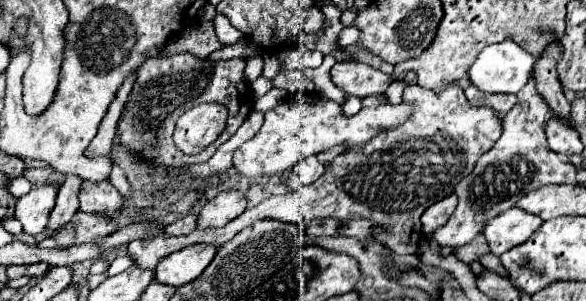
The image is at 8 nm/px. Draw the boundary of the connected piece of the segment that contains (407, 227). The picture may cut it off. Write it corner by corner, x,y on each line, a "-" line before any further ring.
408,85
404,89
404,101
412,103
416,111
402,127
384,133
382,137
374,137
374,141
362,145
362,149
350,149
338,155
326,167
326,173
312,185
300,187
286,195
270,197
218,229
196,229
182,237
154,235
136,239
128,245
128,255
136,261
136,265
154,269
166,255
188,245
224,245
244,227
264,217
300,225
308,225
312,219
320,217
340,221
368,219
386,233
374,235
382,245
392,249
396,255
414,255
422,239
420,215
426,207
450,195
456,183
472,173
476,161
490,151
502,135
502,117
490,107
472,105
458,85
448,85
440,93
426,91
420,85

